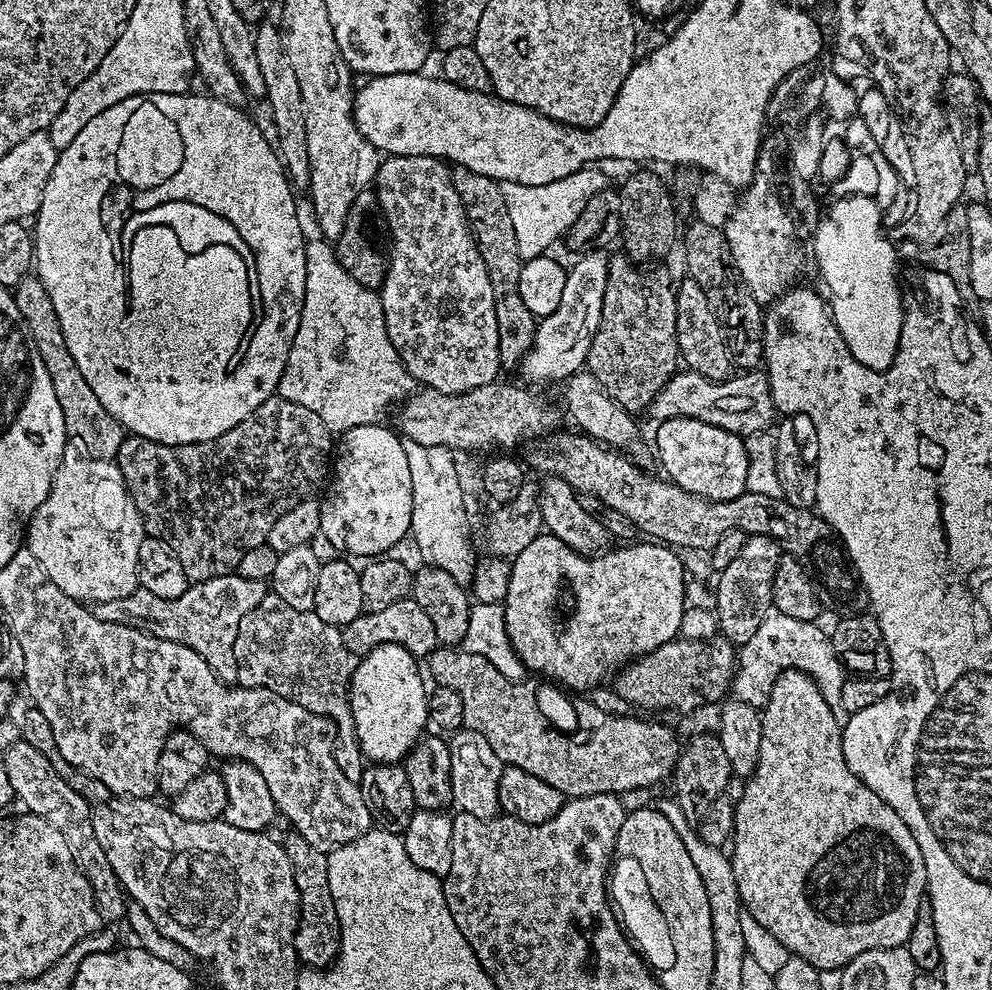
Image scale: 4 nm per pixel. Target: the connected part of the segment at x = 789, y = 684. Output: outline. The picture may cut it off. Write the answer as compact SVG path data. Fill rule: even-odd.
M784 672L778 682L774 682L772 693L768 695L762 708L762 746L758 754L758 766L754 774L747 777L744 793L740 801L735 801L732 838L730 841L730 857L734 879L737 882L738 894L743 911L754 916L778 941L782 942L789 954L810 962L817 970L836 968L842 970L858 954L866 954L866 950L882 950L883 948L903 948L910 938L910 929L914 926L914 918L918 918L918 906L928 891L928 871L922 858L922 850L910 834L910 829L902 818L870 786L866 786L852 773L842 750L842 724L830 714L830 706L826 706L826 698L818 690L818 686L804 672Z

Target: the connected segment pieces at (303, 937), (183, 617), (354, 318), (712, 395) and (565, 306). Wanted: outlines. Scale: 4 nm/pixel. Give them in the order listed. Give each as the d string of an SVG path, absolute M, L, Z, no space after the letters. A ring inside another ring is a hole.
M294 830L289 831L288 837L283 837L282 843L294 870L294 886L298 886L300 917L294 934L296 959L301 965L323 970L335 964L340 956L340 923L338 910L334 910L334 898L330 894L328 853L310 846L310 842Z
M233 574L193 583L173 600L158 598L158 594L150 594L150 590L138 586L126 594L126 598L92 604L91 610L94 618L102 618L102 622L130 626L151 636L190 646L206 658L210 670L214 670L219 680L232 682L236 678L234 642L238 638L238 622L242 622L242 618L246 618L246 614L250 614L265 595L265 581L247 580Z
M323 238L309 239L306 250L306 294L302 306L302 318L298 322L298 334L294 334L294 346L290 346L290 358L286 358L286 370L280 379L278 395L284 400L298 402L306 410L314 410L328 431L342 434L359 424L375 424L381 419L380 411L387 404L403 401L413 391L414 381L404 369L390 334L386 334L386 318L382 314L382 302L373 289L362 286L342 270L336 257L336 249Z
M744 370L729 376L727 380L711 380L697 372L677 371L652 399L651 412L656 422L670 418L690 418L718 426L738 437L750 432L769 431L778 416L774 398L770 394L770 382L760 370Z
M589 250L576 261L572 268L567 269L566 287L562 289L562 299L558 301L558 307L554 314L543 317L537 323L536 337L532 343L532 349L524 356L522 369L532 380L560 380L567 381L568 377L575 376L588 363L590 346L594 342L594 334L598 330L598 322L602 322L602 297L606 295L606 274L608 273L608 256L600 250Z

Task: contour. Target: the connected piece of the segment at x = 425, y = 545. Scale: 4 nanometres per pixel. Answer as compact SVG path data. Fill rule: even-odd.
M404 440L404 449L406 450L406 462L410 462L410 486L412 487L412 527L410 529L410 540L416 543L416 552L421 556L423 563L430 568L438 570L446 570L446 574L454 577L454 582L465 586L471 585L472 574L476 569L477 553L472 553L472 540L468 537L468 512L464 509L464 488L460 485L460 472L456 469L457 457L454 455L453 449L443 448L442 446L422 446L413 440Z

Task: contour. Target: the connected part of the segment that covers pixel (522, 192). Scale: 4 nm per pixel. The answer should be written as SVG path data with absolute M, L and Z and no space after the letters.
M585 166L579 172L550 182L546 186L522 186L518 182L501 183L502 198L506 198L510 222L514 222L514 238L518 238L521 261L545 255L549 251L548 247L559 236L564 236L571 228L577 227L578 214L582 214L586 202L590 202L594 194L598 194L610 184L610 180L596 168L599 167Z

